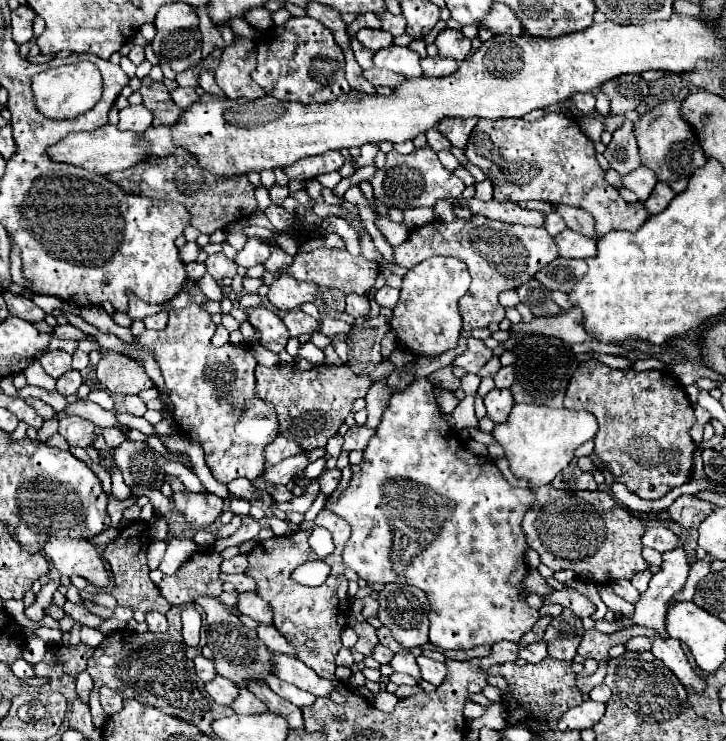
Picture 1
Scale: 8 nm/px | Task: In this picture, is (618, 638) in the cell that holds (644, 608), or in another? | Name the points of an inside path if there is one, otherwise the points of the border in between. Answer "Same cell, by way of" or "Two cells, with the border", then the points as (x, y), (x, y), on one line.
Two cells, with the border (594, 628), (598, 629), (600, 633), (611, 634), (635, 626), (647, 627), (647, 629), (655, 631), (654, 637)

